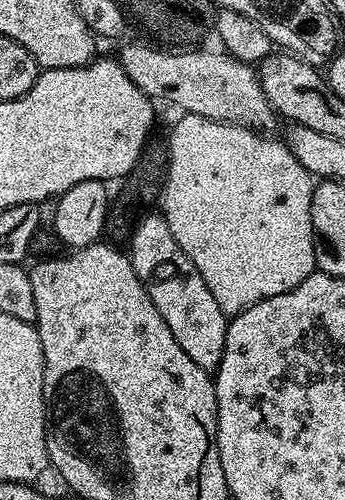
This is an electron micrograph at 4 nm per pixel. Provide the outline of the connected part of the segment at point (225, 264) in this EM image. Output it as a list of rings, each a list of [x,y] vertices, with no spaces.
[[[187,113],[179,116],[181,119],[172,127],[172,136],[166,140],[168,148],[168,173],[164,176],[164,189],[162,192],[162,214],[168,223],[170,233],[174,233],[174,241],[182,249],[182,253],[188,255],[198,269],[202,281],[214,293],[214,301],[223,309],[225,315],[231,317],[246,310],[250,305],[262,301],[266,297],[274,297],[278,293],[286,293],[294,289],[306,277],[310,277],[317,270],[316,265],[316,239],[312,233],[312,188],[314,186],[313,176],[308,174],[303,163],[299,163],[290,153],[290,149],[279,138],[267,139],[267,134],[251,127],[241,127],[234,123],[219,123],[213,119],[203,119],[197,115]]]

